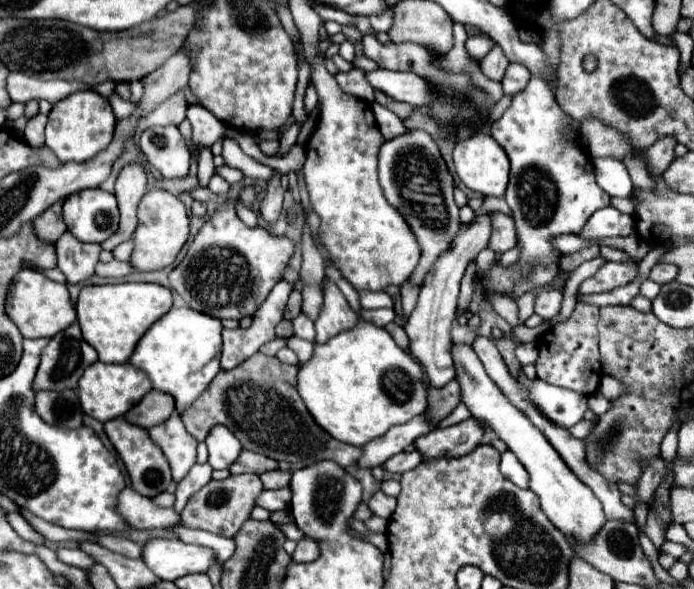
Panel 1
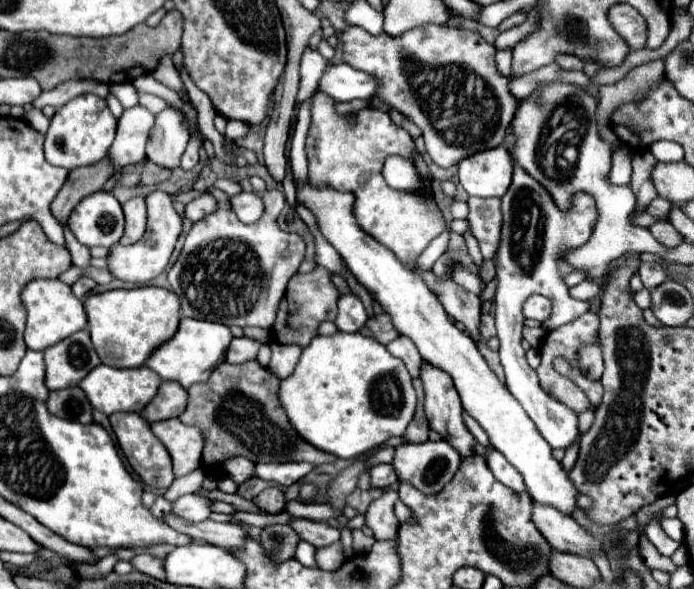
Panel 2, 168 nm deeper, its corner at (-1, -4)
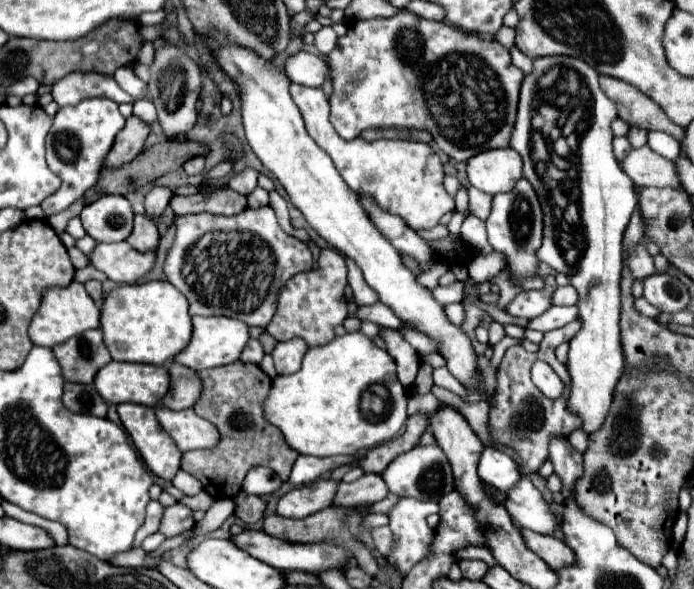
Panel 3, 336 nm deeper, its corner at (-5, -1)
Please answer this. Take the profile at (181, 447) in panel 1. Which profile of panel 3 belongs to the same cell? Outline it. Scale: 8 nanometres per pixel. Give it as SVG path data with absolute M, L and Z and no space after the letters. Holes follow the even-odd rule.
M155 408L155 412L159 424L175 440L177 448L183 454L189 450L205 450L217 446L219 430L209 420L197 416L191 408L179 412L167 408Z

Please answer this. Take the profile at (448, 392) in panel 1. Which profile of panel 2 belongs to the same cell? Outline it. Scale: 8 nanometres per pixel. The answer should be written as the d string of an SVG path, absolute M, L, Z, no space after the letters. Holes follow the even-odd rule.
M419 377L413 379L413 387L417 391L417 409L415 409L415 417L413 421L409 423L407 431L405 431L405 443L423 443L427 439L427 431L429 431L429 425L427 425L427 417L425 417L424 411L424 389L423 383Z

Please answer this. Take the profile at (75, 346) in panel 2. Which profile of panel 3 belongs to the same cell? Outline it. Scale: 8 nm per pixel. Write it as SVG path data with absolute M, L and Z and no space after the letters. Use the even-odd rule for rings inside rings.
M99 328L69 338L67 342L55 346L53 354L57 356L65 382L79 384L91 384L97 370L111 362Z

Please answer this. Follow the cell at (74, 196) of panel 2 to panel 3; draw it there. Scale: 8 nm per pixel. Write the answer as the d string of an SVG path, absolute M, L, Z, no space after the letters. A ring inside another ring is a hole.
M129 116L125 128L117 134L113 148L109 150L103 162L103 168L121 168L123 164L131 162L141 152L147 134L149 134L149 126L145 126L139 118Z

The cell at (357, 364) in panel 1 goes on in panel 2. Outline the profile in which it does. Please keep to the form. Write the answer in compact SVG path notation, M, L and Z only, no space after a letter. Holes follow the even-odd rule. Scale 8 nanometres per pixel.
M335 333L331 337L317 335L301 353L299 363L289 379L279 385L279 401L285 409L289 423L297 429L297 435L315 449L333 453L339 459L357 459L363 453L383 445L389 437L405 433L415 413L415 389L405 363L393 357L385 345L361 333Z

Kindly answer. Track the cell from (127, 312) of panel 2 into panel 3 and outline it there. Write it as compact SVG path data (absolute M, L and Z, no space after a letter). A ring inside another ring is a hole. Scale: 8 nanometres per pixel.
M169 282L129 284L111 290L101 304L103 344L113 360L165 364L191 340L191 316L185 296Z

